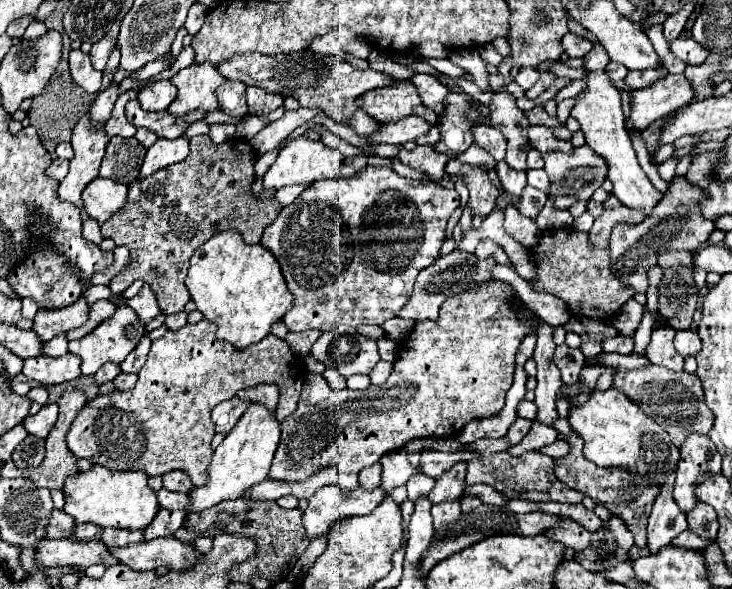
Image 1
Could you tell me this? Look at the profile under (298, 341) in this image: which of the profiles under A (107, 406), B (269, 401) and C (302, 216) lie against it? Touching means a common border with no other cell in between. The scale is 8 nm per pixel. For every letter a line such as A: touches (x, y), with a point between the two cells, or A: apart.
A: touches (292, 350)
B: apart
C: touches (306, 330)

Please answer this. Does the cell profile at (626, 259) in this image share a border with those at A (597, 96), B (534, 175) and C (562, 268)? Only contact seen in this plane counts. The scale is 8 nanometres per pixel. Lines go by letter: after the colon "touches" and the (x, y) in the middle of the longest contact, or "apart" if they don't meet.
A: touches (654, 206)
B: apart
C: touches (615, 275)

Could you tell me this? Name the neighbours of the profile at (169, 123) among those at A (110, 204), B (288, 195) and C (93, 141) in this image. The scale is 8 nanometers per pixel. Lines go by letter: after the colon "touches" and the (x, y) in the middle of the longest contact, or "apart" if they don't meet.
A: apart
B: apart
C: apart

